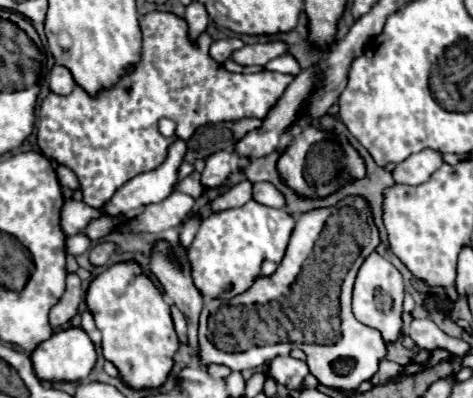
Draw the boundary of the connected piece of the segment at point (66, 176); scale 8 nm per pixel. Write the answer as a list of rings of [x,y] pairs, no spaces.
[[[58,166],[58,168],[56,168],[56,176],[58,176],[60,184],[62,184],[62,186],[66,186],[66,188],[70,188],[70,190],[80,188],[78,176],[76,176],[70,168],[66,168],[66,166]]]

